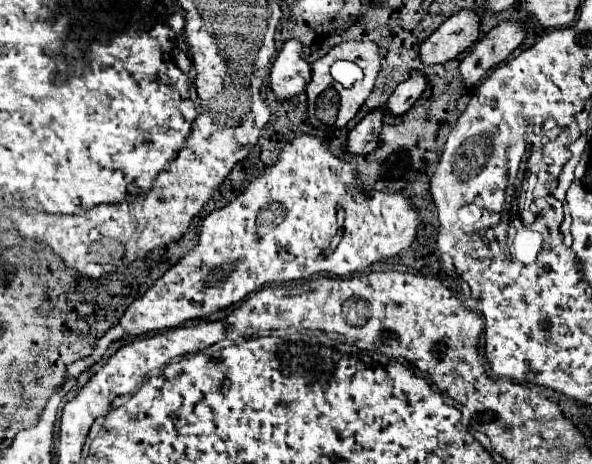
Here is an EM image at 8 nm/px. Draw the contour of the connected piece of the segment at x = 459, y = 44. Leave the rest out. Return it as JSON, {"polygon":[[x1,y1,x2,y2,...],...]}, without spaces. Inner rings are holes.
{"polygon":[[450,16,426,42,420,46,420,58,424,64,440,64,456,58,468,46,478,40,480,16,474,20,458,20]]}

